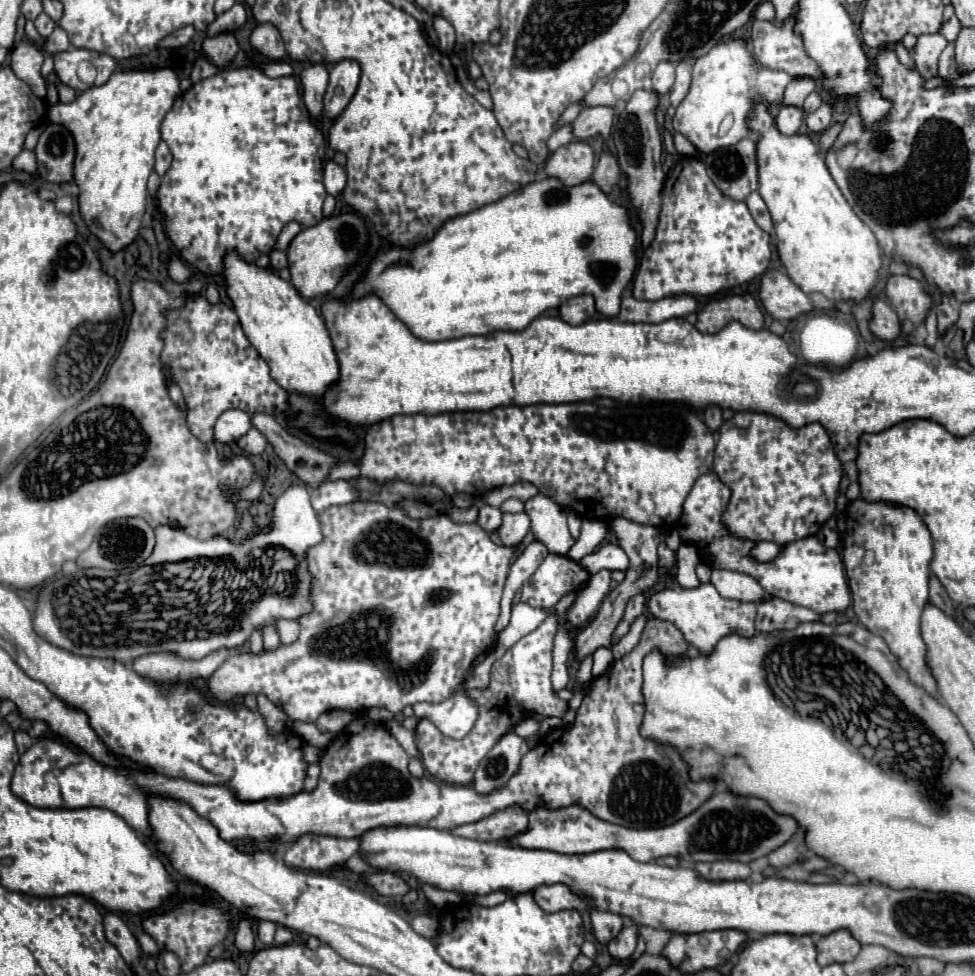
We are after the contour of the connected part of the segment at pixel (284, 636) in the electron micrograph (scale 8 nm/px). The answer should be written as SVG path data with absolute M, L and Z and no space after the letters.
M278 618L276 628L278 628L278 634L280 634L280 642L282 644L292 644L298 638L298 622L296 620Z

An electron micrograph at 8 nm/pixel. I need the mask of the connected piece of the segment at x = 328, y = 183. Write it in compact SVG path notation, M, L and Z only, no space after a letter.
M328 162L324 166L324 188L328 194L332 196L338 196L346 186L346 174L344 174L344 168L336 162Z

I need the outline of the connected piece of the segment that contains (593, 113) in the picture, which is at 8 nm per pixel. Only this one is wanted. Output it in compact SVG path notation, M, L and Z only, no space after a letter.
M596 106L596 108L580 110L580 114L570 126L576 140L588 140L596 134L608 136L612 130L612 122L614 122L614 108Z

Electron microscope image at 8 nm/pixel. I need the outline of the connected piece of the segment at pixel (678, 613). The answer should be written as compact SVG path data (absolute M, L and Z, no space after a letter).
M700 584L698 588L692 588L692 590L686 590L686 588L660 590L648 598L648 612L654 618L672 622L676 628L680 628L686 642L704 656L712 654L718 640L728 634L736 632L744 638L752 638L756 634L756 630L754 630L756 604L722 598L712 584Z

